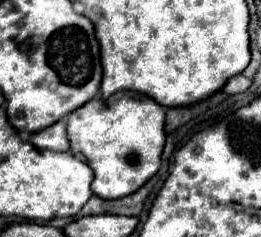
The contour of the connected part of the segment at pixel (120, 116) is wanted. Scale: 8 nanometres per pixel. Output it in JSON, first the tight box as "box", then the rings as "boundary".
{"box":[66,92,164,200],"boundary":[[[116,92],[110,98],[94,98],[66,118],[70,152],[94,170],[92,192],[104,200],[116,200],[136,192],[158,170],[164,148],[164,108],[142,92]]]}

